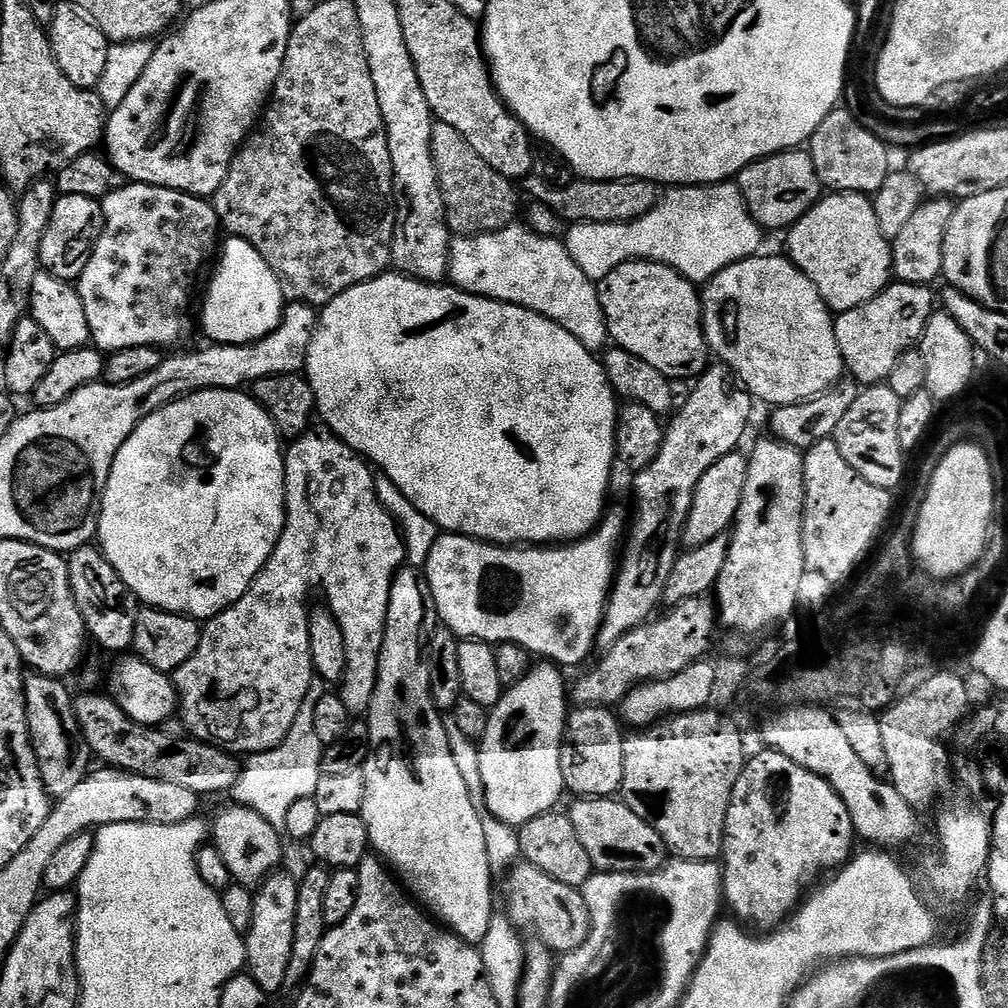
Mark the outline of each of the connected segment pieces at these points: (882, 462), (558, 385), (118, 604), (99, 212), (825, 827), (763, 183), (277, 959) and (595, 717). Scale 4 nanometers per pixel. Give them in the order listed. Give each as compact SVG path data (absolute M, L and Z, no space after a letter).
M868 386L860 393L860 397L850 406L846 418L838 422L838 430L834 437L838 450L842 450L842 458L854 466L866 482L879 488L896 490L904 480L904 459L906 453L902 442L898 442L898 414L902 401L894 390L887 386Z
M403 274L376 276L372 280L362 282L350 290L338 294L338 298L334 298L329 304L324 305L316 322L316 333L310 342L306 378L314 390L316 412L319 419L321 416L328 423L325 424L327 431L339 438L343 444L350 445L353 450L364 457L365 461L371 462L377 469L380 467L379 471L388 476L390 482L394 482L394 486L398 486L398 490L402 490L402 494L406 494L406 498L410 498L410 502L414 502L414 506L418 506L418 510L422 510L422 514L426 514L426 518L430 518L430 522L436 524L437 529L443 530L445 533L471 536L477 540L501 546L559 546L565 542L584 539L589 532L595 532L598 525L603 521L606 511L604 499L607 498L608 487L612 484L612 463L615 465L618 460L616 454L616 430L620 419L620 408L618 403L616 404L618 393L612 387L612 379L609 378L601 357L597 353L591 352L586 346L582 346L582 342L578 342L578 338L574 338L574 334L570 334L570 330L566 330L561 324L546 318L542 314L531 312L522 306L503 304L497 300L475 296L448 282L428 284L424 280L416 280L413 276Z
M96 546L76 549L67 557L67 562L74 602L84 619L87 635L91 639L93 636L108 652L127 653L132 648L138 604L122 582L118 570L114 570L114 566Z
M60 196L54 206L54 214L50 214L50 226L46 226L44 237L40 243L40 263L43 271L54 274L69 282L79 281L82 270L86 270L86 262L90 262L94 246L98 242L100 232L104 228L104 206L94 198L78 198L77 196Z
M763 751L757 756L747 757L732 791L724 827L722 896L725 901L732 900L733 906L740 911L739 919L749 929L768 934L791 917L802 897L809 891L808 884L815 885L821 879L820 872L827 868L839 870L852 859L858 837L850 810L846 810L846 802L842 802L826 778L798 766L786 758L786 754Z
M808 150L776 152L772 156L755 160L740 171L738 183L748 213L764 230L791 228L820 201L822 195L818 170L812 161L811 151Z
M277 870L254 892L254 922L250 922L244 941L246 972L269 994L286 988L286 966L290 966L290 950L294 950L294 914L298 910L299 885L300 882L286 871Z
M577 707L569 711L564 745L560 751L565 789L573 792L571 795L576 798L615 797L621 791L620 783L624 777L622 762L625 739L625 729L611 707Z

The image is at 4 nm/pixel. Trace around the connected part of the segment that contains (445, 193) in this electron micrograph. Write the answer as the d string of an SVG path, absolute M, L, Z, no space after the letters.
M439 122L432 125L434 166L440 175L440 189L446 210L448 231L456 236L481 236L508 227L517 219L516 188L513 181L502 178L494 166L478 158L474 146L454 130Z

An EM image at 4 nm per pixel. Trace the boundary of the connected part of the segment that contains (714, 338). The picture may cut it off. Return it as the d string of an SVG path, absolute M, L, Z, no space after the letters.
M757 254L732 264L712 277L703 289L704 336L709 349L732 369L737 381L751 392L757 401L765 400L768 406L797 404L813 400L829 388L835 388L845 375L842 350L836 337L834 313L818 294L818 286L798 265L780 256Z

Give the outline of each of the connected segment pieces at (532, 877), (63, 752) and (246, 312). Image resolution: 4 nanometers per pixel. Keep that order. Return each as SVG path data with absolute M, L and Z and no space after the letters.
M517 862L507 869L508 881L504 884L504 900L508 903L506 915L517 929L525 933L537 932L539 943L547 945L553 953L567 954L578 950L588 941L592 919L584 901L583 891L554 882L550 874L542 874L538 866Z
M28 674L24 677L28 733L44 788L52 798L70 794L70 790L74 790L74 786L78 786L78 782L82 782L82 778L86 778L90 771L88 743L84 741L84 735L76 721L74 696L73 693L68 693L64 684L67 683L55 676Z
M235 238L225 239L215 261L216 273L208 284L208 293L204 296L204 309L198 316L198 324L204 327L213 345L253 344L266 338L280 325L284 318L286 301L284 285L274 274L274 270L250 246L250 242Z

